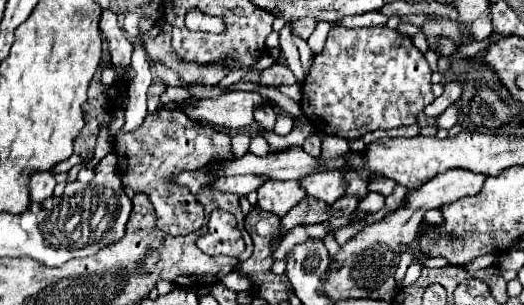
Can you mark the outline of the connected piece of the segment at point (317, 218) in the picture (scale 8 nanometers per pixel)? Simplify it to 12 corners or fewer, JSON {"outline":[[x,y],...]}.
{"outline":[[306,195],[281,219],[283,237],[297,225],[328,221],[331,205]]}

